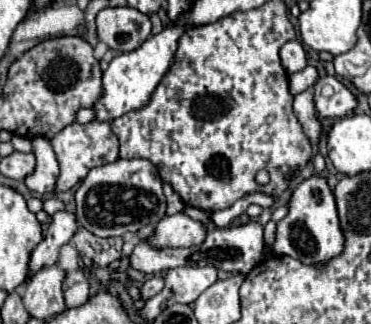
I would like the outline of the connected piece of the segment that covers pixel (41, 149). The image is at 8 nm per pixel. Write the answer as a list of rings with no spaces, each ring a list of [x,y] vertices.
[[[33,138],[33,154],[35,154],[35,170],[27,174],[25,184],[29,190],[45,194],[55,190],[55,178],[59,176],[59,164],[55,162],[55,152],[47,138]]]

